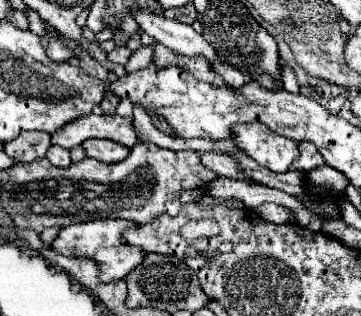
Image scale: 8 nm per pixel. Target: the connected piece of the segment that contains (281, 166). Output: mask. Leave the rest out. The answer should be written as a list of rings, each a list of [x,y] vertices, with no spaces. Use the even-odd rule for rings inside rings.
[[[258,121],[236,123],[234,127],[230,127],[230,131],[232,131],[230,139],[240,151],[244,151],[256,163],[268,167],[274,173],[288,171],[294,159],[298,157],[296,141],[290,141],[270,131],[266,125]]]

